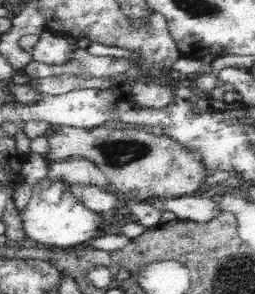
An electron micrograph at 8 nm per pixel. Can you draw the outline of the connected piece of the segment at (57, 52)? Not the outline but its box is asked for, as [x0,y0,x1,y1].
[33,30,74,66]

